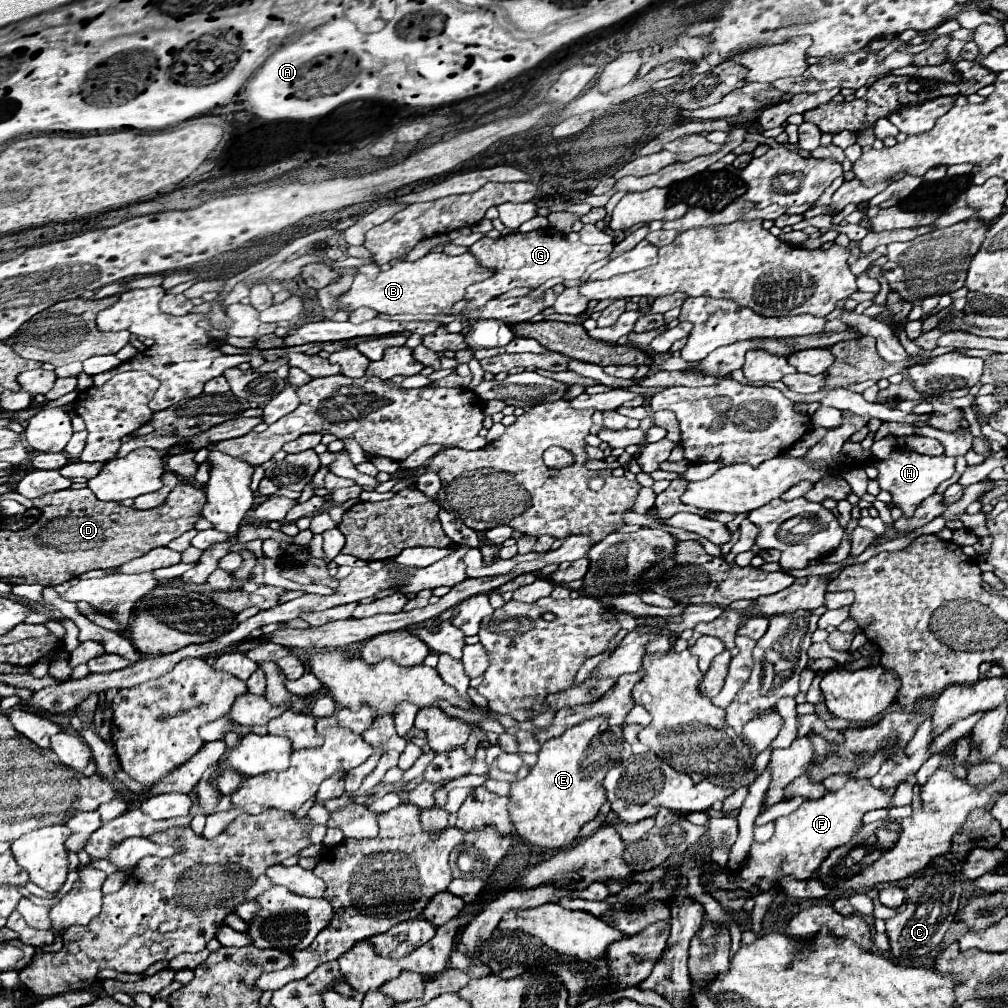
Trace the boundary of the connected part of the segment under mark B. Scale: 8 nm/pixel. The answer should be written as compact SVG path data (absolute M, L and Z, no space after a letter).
M427 253L425 257L409 263L395 261L391 269L381 271L377 277L367 277L357 273L349 291L337 297L335 307L347 313L353 313L359 307L369 307L385 315L439 315L447 313L459 299L465 295L465 287L477 281L483 281L491 275L491 269L485 269L477 263L471 253L457 257L445 253Z

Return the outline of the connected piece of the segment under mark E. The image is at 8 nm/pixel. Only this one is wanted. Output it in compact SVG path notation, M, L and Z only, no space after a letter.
M593 717L567 729L561 737L545 741L529 775L511 785L509 813L515 831L525 841L545 849L569 847L581 827L595 819L599 807L607 801L603 777L629 755L631 745L625 741L621 727L609 725L607 717Z

